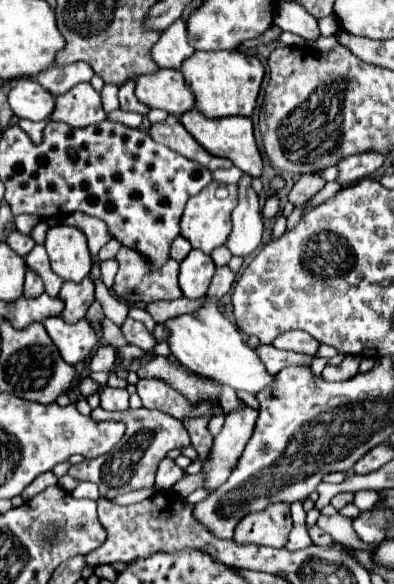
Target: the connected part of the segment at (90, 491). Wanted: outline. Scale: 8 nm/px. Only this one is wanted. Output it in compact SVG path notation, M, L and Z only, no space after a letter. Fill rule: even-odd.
M79 483L73 493L71 493L75 499L99 499L99 491L97 491L97 485L95 483Z

